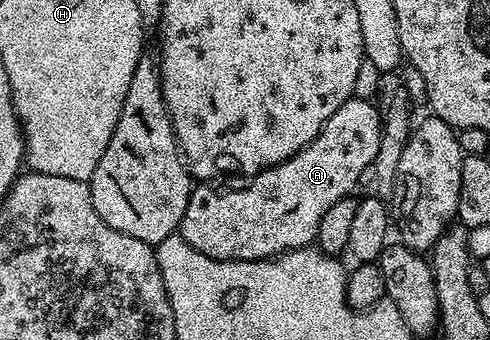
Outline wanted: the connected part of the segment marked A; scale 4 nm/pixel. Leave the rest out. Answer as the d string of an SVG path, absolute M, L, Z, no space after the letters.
M350 99L327 119L321 128L321 134L307 147L303 147L289 161L282 165L272 165L252 178L249 189L225 189L220 193L212 184L201 183L189 196L187 211L179 235L195 251L207 255L213 261L263 261L280 257L292 249L303 249L312 246L317 240L319 223L327 210L339 199L350 196L359 185L359 175L363 167L374 164L381 146L381 116L377 113L376 104L369 99Z

